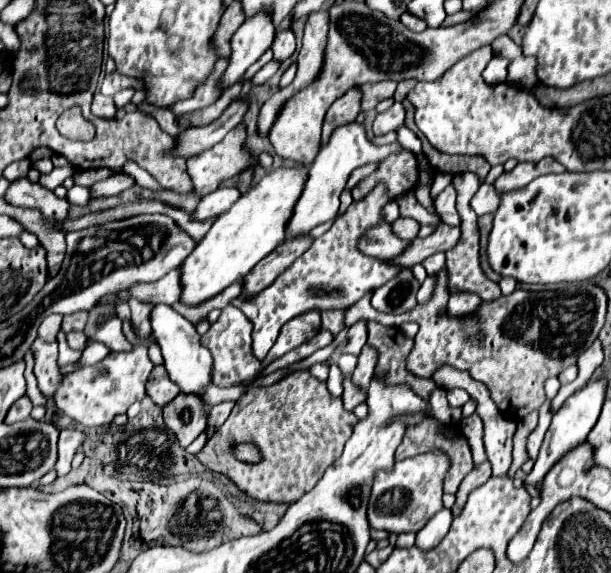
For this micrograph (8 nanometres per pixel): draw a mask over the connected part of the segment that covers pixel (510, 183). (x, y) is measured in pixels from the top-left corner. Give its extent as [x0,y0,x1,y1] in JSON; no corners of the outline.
[496,157,566,195]

